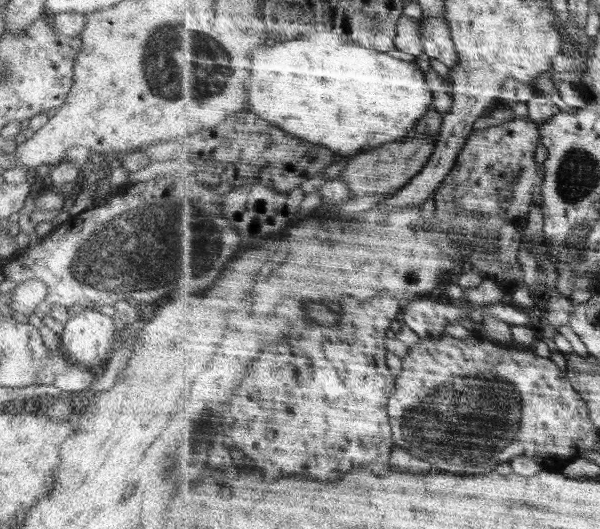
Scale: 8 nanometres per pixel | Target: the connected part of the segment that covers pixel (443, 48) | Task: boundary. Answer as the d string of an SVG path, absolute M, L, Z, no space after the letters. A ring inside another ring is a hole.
M423 17L425 52L432 59L441 60L451 70L461 65L458 47L452 36L452 27L445 18Z

